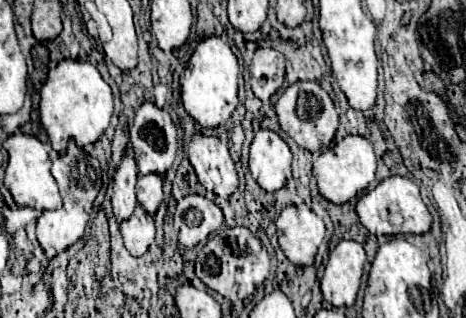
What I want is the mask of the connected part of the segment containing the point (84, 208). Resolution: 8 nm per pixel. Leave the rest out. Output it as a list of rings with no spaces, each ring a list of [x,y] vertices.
[[[73,141],[69,143],[67,153],[53,161],[51,173],[59,183],[59,193],[63,197],[63,211],[43,211],[41,217],[37,219],[37,241],[49,259],[65,251],[67,247],[71,247],[83,237],[91,209],[93,209],[93,201],[101,189],[101,177],[93,169],[91,157],[83,149],[79,149]]]

